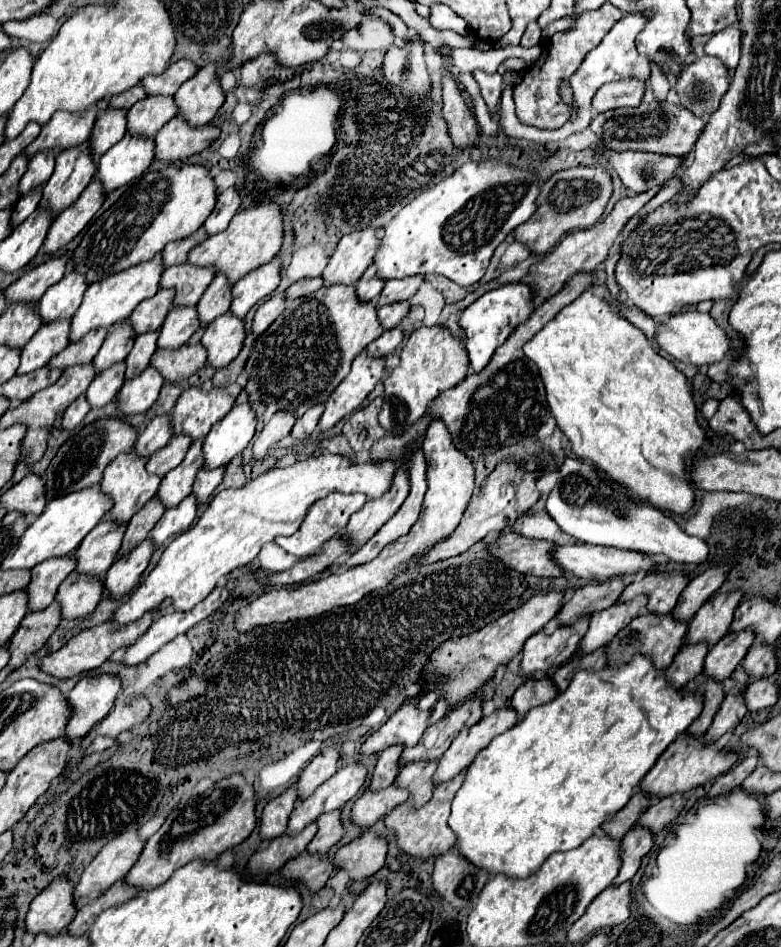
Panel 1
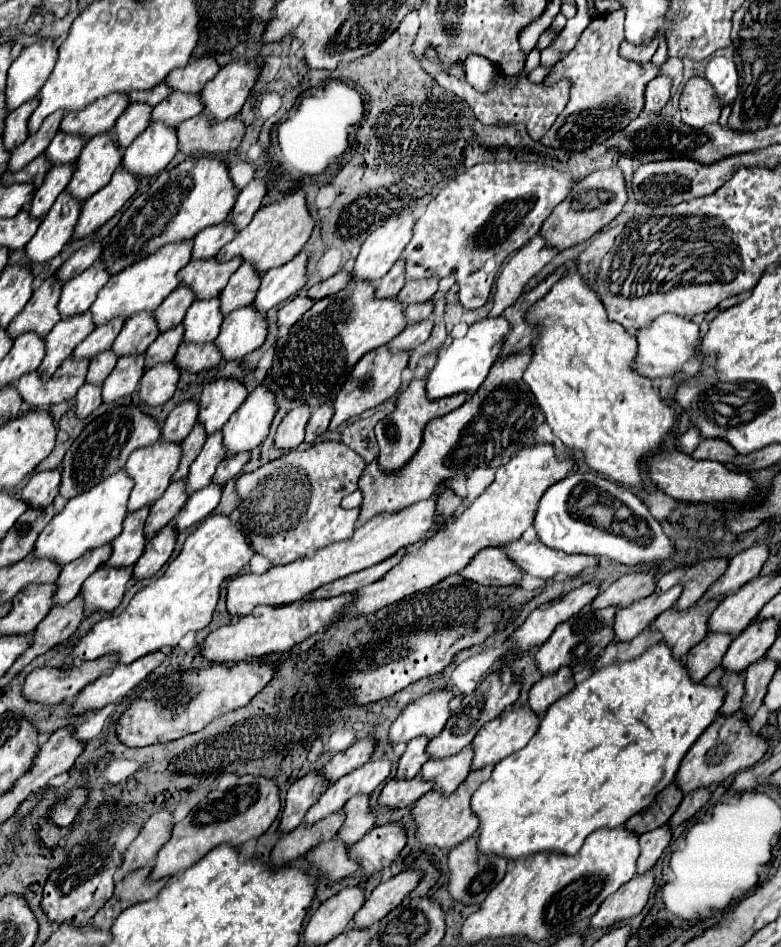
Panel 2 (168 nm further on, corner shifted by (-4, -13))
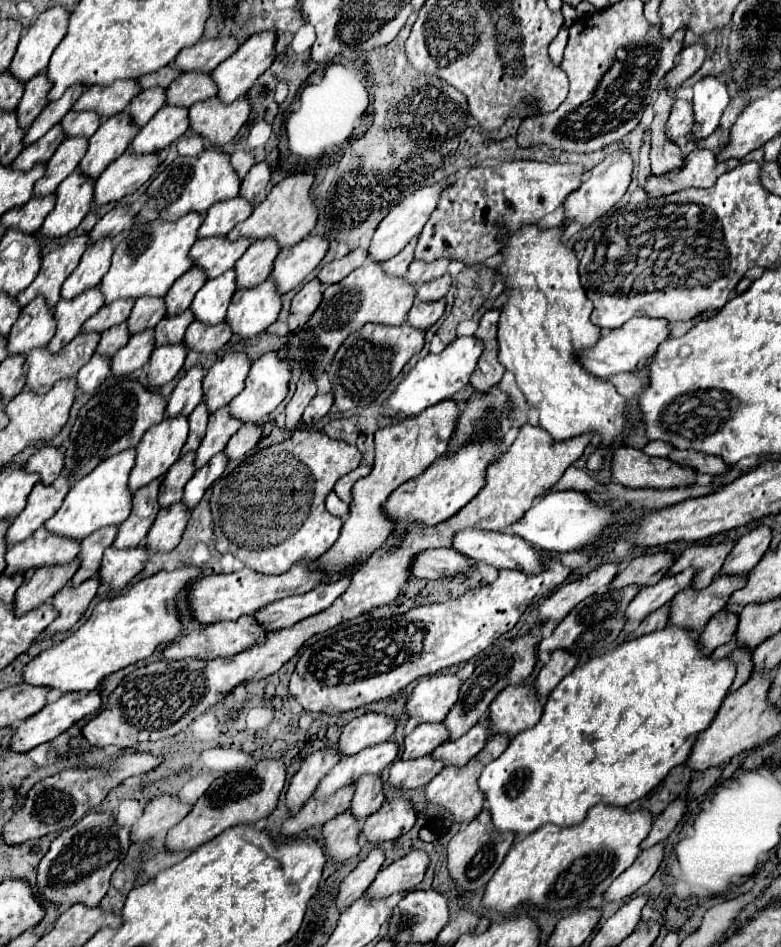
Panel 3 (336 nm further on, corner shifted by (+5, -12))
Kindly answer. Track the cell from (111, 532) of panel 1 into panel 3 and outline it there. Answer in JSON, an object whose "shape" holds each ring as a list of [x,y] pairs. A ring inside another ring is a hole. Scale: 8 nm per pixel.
{"shape":[[[154,479],[148,483],[148,487],[142,487],[134,493],[134,507],[130,517],[120,525],[120,531],[116,535],[116,541],[112,543],[114,549],[128,549],[138,547],[142,543],[156,519],[156,513],[160,511],[158,505],[158,489],[160,479]]]}

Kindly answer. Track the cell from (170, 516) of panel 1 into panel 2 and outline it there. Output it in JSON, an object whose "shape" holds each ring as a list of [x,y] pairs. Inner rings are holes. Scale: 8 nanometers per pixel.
{"shape":[[[209,484],[207,488],[195,492],[187,504],[181,508],[181,512],[175,516],[173,520],[173,528],[175,532],[181,532],[181,530],[187,530],[191,528],[193,524],[205,520],[219,504],[219,498],[221,498],[221,488],[215,486],[215,484]]]}

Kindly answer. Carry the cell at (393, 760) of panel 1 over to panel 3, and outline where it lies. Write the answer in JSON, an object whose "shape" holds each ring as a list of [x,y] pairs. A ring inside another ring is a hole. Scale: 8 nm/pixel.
{"shape":[[[420,723],[410,735],[406,735],[402,759],[424,757],[432,753],[434,747],[444,743],[448,737],[450,731],[444,727],[444,723]]]}

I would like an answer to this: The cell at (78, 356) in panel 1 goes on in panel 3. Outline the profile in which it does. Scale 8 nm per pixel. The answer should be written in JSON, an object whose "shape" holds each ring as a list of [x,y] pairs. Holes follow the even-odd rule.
{"shape":[[[118,299],[118,303],[104,305],[96,315],[92,315],[84,323],[82,331],[98,331],[98,333],[102,333],[112,325],[118,325],[118,323],[126,321],[128,315],[130,315],[130,307],[134,307],[134,303],[136,303],[136,299]]]}

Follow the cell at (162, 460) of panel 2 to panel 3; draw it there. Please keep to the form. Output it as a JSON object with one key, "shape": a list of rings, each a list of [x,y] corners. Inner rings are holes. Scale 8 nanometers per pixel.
{"shape":[[[166,417],[152,425],[136,451],[136,467],[130,473],[130,491],[138,491],[152,479],[162,477],[180,457],[188,437],[188,417]]]}

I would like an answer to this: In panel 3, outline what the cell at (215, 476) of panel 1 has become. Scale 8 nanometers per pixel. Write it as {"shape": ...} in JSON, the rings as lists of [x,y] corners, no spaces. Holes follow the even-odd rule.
{"shape":[[[254,423],[254,427],[240,427],[232,435],[232,439],[228,441],[228,445],[224,449],[226,455],[228,455],[228,459],[240,459],[240,457],[244,457],[252,447],[256,447],[256,443],[260,441],[260,437],[262,437],[262,425]]]}

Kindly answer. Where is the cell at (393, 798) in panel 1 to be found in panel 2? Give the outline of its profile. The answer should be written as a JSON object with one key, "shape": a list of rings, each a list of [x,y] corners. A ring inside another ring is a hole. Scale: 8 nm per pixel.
{"shape":[[[419,776],[411,780],[389,780],[381,790],[377,802],[389,808],[405,808],[409,804],[415,804],[427,792],[431,792],[431,788],[433,784],[421,780]]]}

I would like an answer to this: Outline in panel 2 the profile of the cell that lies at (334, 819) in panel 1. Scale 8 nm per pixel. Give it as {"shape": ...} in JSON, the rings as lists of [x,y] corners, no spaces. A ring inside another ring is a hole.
{"shape":[[[369,796],[351,798],[343,806],[343,812],[345,812],[343,828],[339,828],[335,838],[339,838],[347,846],[353,846],[373,828],[373,814],[369,810]]]}

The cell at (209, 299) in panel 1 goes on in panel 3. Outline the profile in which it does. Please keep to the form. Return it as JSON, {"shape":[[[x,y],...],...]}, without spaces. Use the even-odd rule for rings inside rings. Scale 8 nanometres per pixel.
{"shape":[[[274,239],[254,241],[234,267],[238,277],[238,289],[256,287],[262,281],[266,281],[278,253],[280,253],[280,247],[278,243],[274,243]]]}

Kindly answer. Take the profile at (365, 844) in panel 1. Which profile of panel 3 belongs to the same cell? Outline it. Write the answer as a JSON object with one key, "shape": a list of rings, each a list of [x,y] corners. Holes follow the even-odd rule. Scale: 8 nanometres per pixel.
{"shape":[[[396,797],[384,801],[384,805],[364,821],[362,835],[370,843],[392,841],[402,833],[408,833],[414,823],[416,823],[416,809],[412,801]]]}

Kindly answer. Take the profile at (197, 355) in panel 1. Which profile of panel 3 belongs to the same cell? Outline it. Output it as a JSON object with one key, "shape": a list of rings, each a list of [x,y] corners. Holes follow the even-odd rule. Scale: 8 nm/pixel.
{"shape":[[[194,321],[184,337],[184,343],[188,349],[194,351],[206,351],[206,353],[216,353],[222,345],[230,341],[230,327],[224,323],[218,323],[214,327],[206,327],[200,321]]]}

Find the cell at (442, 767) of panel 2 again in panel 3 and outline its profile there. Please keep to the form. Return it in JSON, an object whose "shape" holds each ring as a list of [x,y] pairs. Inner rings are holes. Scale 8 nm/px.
{"shape":[[[486,715],[468,733],[464,733],[460,739],[446,741],[440,747],[436,747],[432,757],[444,761],[444,765],[462,767],[484,747],[484,743],[488,741],[488,731],[490,731],[490,719]]]}

